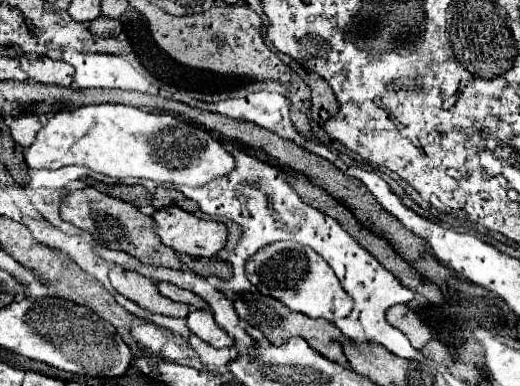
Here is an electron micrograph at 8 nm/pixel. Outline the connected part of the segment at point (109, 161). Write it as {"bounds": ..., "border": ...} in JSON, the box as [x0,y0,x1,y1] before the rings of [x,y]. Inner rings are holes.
{"bounds":[25,103,235,187],"border":[[[101,103],[101,105],[85,105],[73,111],[57,113],[47,121],[47,125],[37,133],[37,139],[31,147],[25,149],[25,163],[31,171],[35,169],[59,169],[65,165],[85,165],[97,173],[125,179],[125,177],[141,177],[151,179],[157,183],[175,183],[187,187],[203,187],[235,169],[233,155],[213,139],[207,131],[193,127],[173,115],[163,113],[149,113],[141,111],[131,105],[115,105],[115,103]]]}

